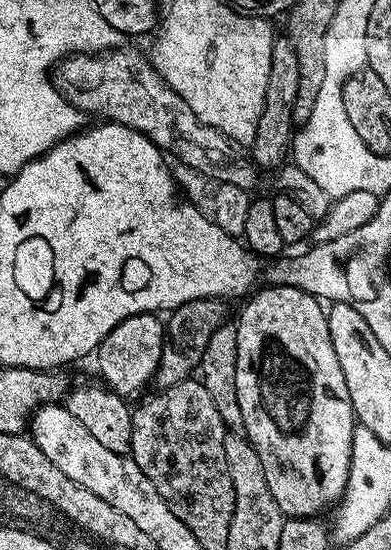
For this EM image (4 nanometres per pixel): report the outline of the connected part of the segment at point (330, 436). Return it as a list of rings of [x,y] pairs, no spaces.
[[[273,285],[263,286],[245,303],[242,316],[236,319],[236,394],[244,415],[245,436],[256,449],[260,465],[264,465],[268,489],[272,489],[283,516],[321,516],[325,507],[333,508],[346,492],[356,426],[348,385],[328,333],[327,308],[315,295]]]

